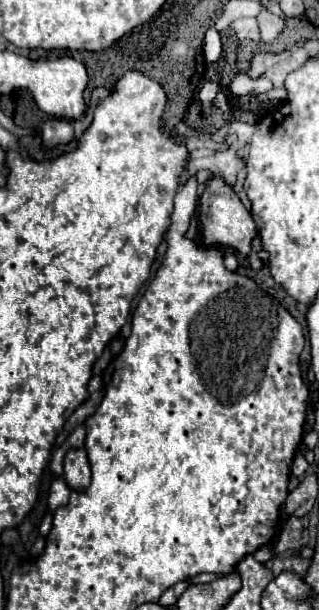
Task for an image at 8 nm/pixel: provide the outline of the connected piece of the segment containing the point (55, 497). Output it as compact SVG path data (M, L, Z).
M57 479L57 481L51 485L51 493L49 493L49 509L51 509L51 513L53 513L55 509L63 507L63 503L67 503L69 493L71 493L71 491L69 491L69 487L65 485L63 479Z

